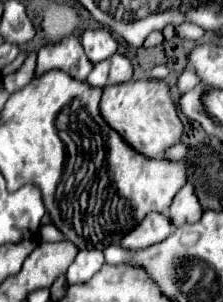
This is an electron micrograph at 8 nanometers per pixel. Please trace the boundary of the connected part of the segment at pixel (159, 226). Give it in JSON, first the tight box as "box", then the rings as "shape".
{"box":[121,212,173,248],"shape":[[[151,212],[135,230],[131,230],[123,240],[121,246],[125,248],[145,248],[147,244],[157,244],[165,240],[173,232],[169,214]]]}

